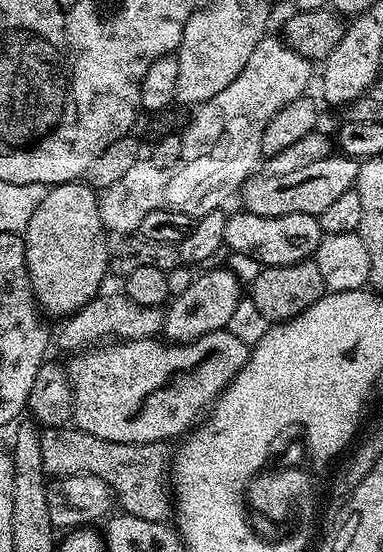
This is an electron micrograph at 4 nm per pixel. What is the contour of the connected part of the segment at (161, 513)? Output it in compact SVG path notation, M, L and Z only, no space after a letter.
M76 427L60 429L42 428L41 450L43 467L50 478L95 475L111 487L118 506L133 517L148 521L164 522L171 513L171 485L167 478L171 473L171 449L163 441L135 443L111 443L111 439L99 439L99 435L87 435Z

